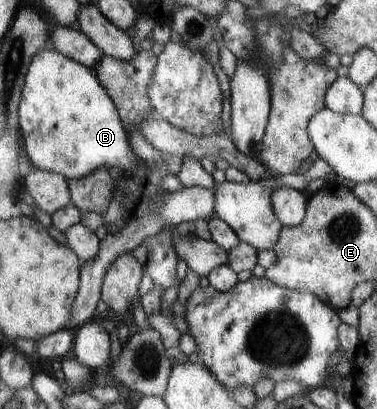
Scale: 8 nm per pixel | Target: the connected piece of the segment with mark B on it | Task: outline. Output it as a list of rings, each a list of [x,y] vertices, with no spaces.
[[[53,48],[39,53],[32,63],[20,103],[20,124],[26,139],[25,152],[29,166],[57,172],[67,179],[85,177],[99,168],[118,167],[122,171],[133,172],[147,165],[129,145],[129,131],[120,108],[101,83],[97,70]]]

